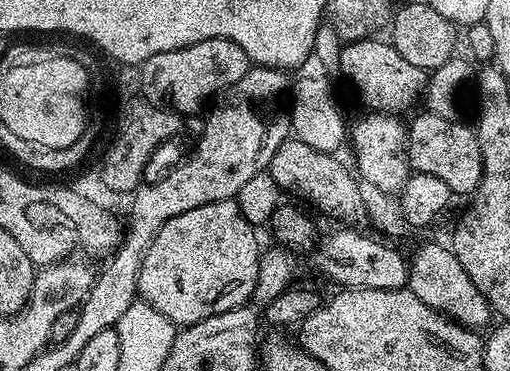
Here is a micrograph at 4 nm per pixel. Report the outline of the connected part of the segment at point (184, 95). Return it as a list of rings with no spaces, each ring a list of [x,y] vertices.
[[[220,37],[205,39],[173,51],[161,51],[161,55],[153,55],[141,66],[142,96],[149,103],[173,109],[180,115],[188,115],[197,112],[207,100],[210,102],[216,95],[234,87],[252,65],[237,43]]]

